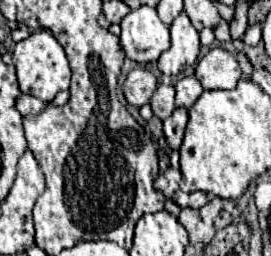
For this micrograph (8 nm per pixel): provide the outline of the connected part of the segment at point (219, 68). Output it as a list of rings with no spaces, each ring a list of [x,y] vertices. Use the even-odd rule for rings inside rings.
[[[212,48],[202,56],[196,66],[196,78],[204,86],[204,90],[230,90],[236,88],[242,72],[234,54],[224,48]]]

